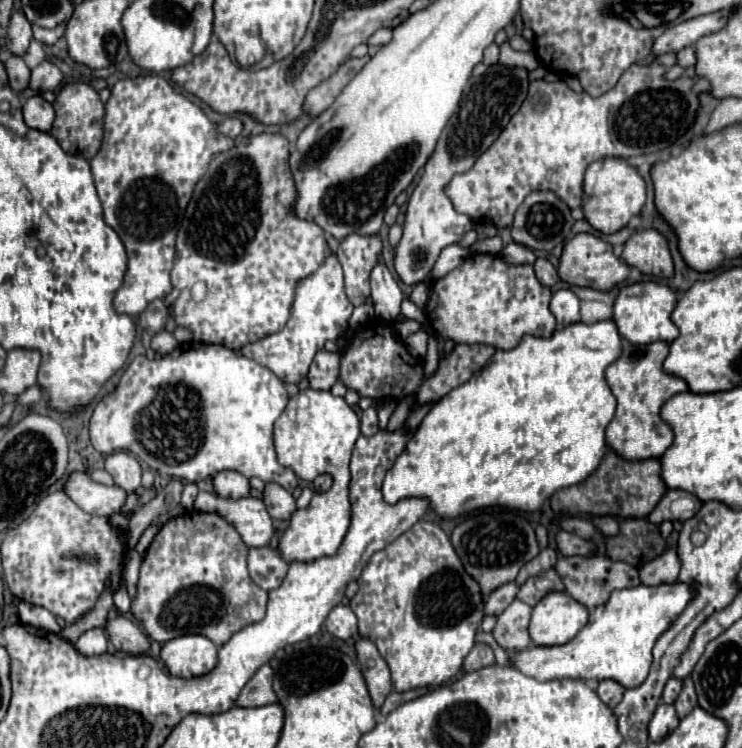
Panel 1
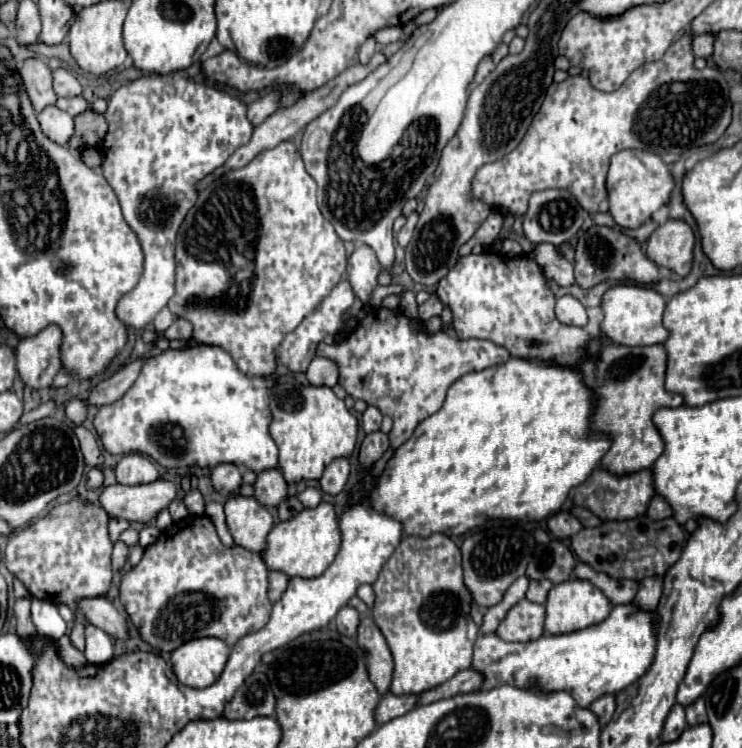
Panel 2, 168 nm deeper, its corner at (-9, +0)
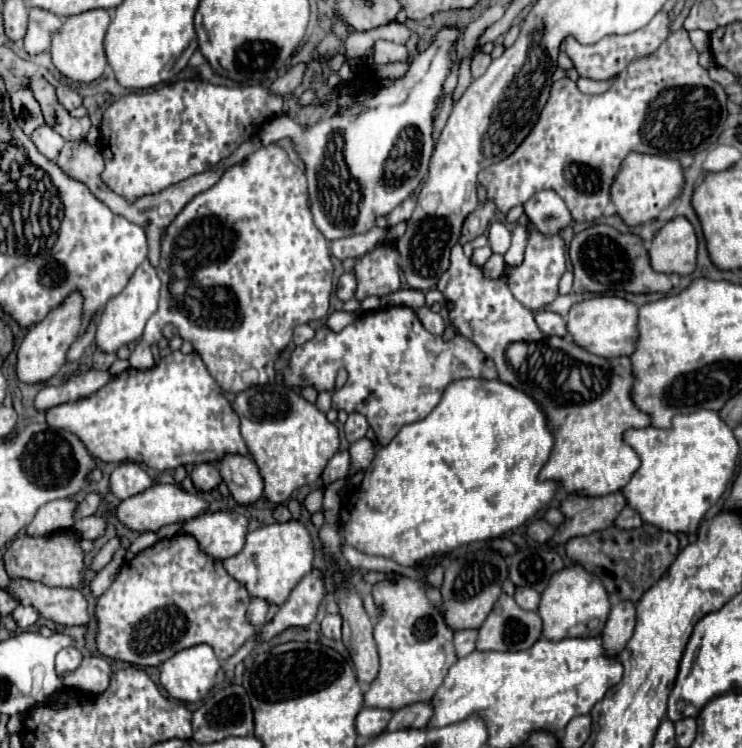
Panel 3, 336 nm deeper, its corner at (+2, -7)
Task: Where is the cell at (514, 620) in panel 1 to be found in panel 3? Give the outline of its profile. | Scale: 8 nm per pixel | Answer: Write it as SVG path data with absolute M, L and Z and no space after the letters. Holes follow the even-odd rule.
M500 594L492 612L478 630L476 648L484 650L528 650L542 636L542 620L536 612L522 610L512 596Z

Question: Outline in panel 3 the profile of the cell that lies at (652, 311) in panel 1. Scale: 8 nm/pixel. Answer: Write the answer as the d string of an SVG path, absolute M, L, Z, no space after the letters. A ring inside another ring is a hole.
M594 296L590 300L582 300L574 304L568 312L568 334L580 348L588 348L588 352L604 358L612 356L630 356L634 352L634 338L636 338L636 322L638 322L638 308L616 296Z

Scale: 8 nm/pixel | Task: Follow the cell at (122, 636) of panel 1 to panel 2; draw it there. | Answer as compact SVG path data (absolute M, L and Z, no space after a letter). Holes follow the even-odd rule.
M93 597L93 599L79 601L79 611L89 619L89 623L103 629L107 635L115 639L129 637L127 619L105 597Z

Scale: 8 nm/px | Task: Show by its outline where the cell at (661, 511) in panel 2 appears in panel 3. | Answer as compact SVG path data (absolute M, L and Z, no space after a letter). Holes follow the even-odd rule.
M622 508L622 512L616 516L616 520L614 520L614 526L618 526L618 528L622 528L622 530L630 530L630 528L640 528L642 526L642 520L640 520L640 516L632 510L632 508Z

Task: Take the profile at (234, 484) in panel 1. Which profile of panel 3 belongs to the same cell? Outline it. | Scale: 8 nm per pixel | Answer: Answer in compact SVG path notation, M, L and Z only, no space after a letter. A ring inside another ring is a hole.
M210 462L196 464L192 474L190 474L190 478L192 478L194 488L200 490L200 492L210 492L222 482L222 478L218 474L218 468L214 464L210 464Z

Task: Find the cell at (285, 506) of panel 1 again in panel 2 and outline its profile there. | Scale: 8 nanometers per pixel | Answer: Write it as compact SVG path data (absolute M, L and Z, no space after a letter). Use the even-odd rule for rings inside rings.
M269 469L257 475L255 499L265 507L279 507L289 495L289 485L279 469Z

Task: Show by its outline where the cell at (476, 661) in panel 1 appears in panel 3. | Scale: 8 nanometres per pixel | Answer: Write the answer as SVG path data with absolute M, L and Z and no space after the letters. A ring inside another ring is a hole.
M418 702L394 712L386 732L392 732L392 728L424 728L424 724L430 718L432 718L432 706L428 702Z

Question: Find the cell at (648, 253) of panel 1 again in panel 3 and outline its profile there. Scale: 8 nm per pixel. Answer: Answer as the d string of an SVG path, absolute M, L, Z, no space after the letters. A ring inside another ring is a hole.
M684 216L666 222L650 246L652 268L664 274L692 274L696 268L696 254L696 230Z

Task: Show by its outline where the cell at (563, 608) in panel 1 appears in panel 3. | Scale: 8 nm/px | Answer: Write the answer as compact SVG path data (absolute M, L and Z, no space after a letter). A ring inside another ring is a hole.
M572 564L562 568L552 576L548 588L542 592L538 614L544 622L544 636L552 642L564 638L592 638L600 636L608 620L610 600L608 592L602 586L602 580L596 574L588 574L582 564Z

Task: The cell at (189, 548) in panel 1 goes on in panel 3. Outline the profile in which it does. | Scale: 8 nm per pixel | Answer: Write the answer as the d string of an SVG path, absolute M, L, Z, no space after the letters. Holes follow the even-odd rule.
M178 534L178 536L172 536L168 540L160 540L158 544L154 544L152 548L146 548L142 550L140 554L134 556L134 560L130 562L124 562L116 580L112 582L112 586L108 588L106 594L102 594L96 602L96 622L98 622L98 632L96 632L96 646L98 646L98 652L106 658L112 658L112 660L122 660L122 662L128 662L132 666L160 666L162 662L166 662L170 656L174 656L174 652L180 652L184 648L190 648L190 646L196 646L196 644L208 644L214 648L218 660L226 660L230 658L254 632L256 632L256 626L252 626L248 620L246 620L246 610L248 610L248 604L250 604L250 594L246 592L246 588L236 582L222 566L222 562L206 556L200 552L198 548L198 542L192 538L192 536L184 536L184 534Z

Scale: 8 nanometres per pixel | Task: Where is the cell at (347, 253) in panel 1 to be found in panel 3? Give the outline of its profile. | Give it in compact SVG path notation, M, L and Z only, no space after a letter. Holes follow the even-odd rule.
M344 272L338 280L338 286L336 286L336 296L346 302L350 298L354 298L356 294L356 276L352 272Z

